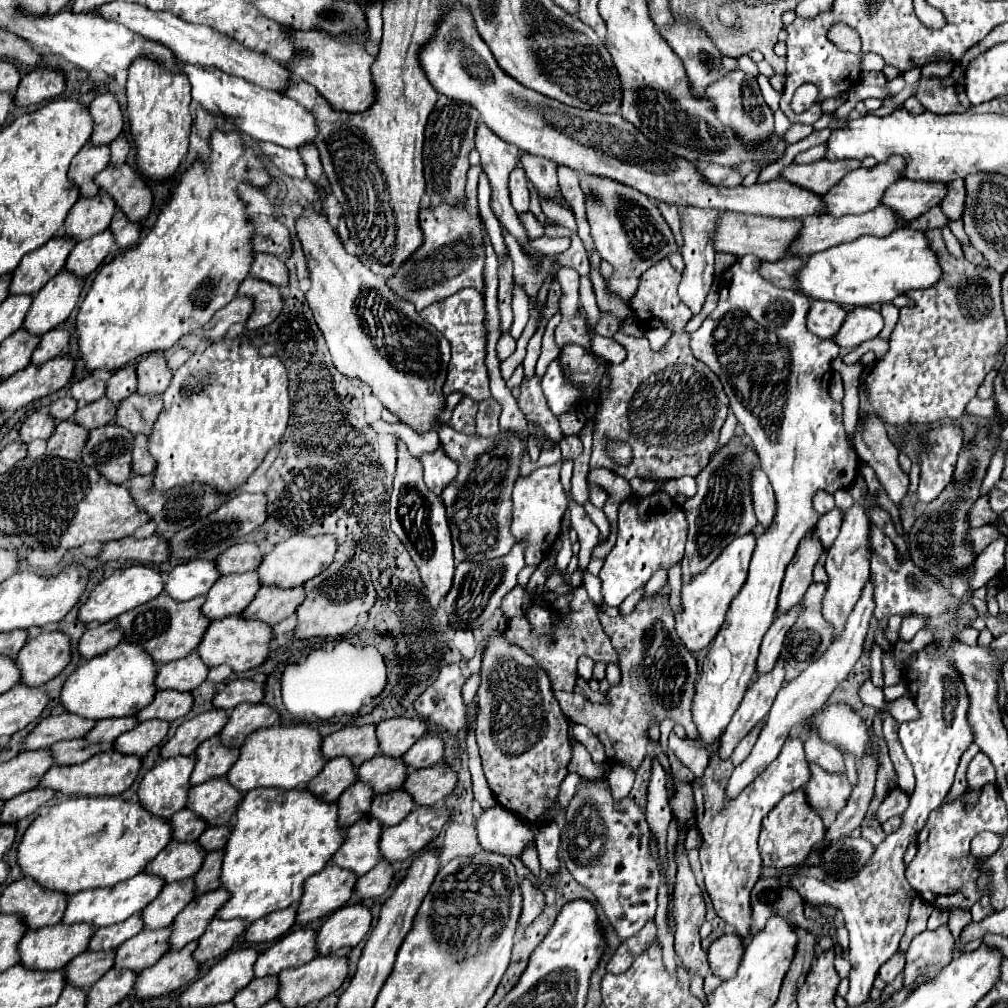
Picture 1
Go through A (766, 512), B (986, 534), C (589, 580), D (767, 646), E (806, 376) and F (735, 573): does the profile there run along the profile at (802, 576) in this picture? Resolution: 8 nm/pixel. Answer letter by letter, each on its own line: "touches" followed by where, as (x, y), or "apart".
A: apart
B: apart
C: apart
D: touches (788, 611)
E: touches (786, 569)
F: apart

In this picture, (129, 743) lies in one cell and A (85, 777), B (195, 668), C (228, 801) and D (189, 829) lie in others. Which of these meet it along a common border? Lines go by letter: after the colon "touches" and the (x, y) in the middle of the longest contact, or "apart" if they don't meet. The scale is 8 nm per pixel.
A: touches (127, 753)
B: apart
C: apart
D: apart

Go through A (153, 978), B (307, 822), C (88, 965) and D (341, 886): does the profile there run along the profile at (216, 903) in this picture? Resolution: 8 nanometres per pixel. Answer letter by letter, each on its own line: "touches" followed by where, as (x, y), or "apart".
A: touches (184, 945)
B: touches (228, 899)
C: apart
D: apart

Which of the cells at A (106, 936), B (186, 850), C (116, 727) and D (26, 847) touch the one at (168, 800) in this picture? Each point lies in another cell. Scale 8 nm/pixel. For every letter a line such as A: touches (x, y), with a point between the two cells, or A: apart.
A: apart
B: apart
C: apart
D: touches (151, 812)

